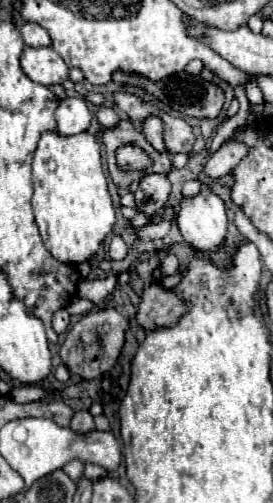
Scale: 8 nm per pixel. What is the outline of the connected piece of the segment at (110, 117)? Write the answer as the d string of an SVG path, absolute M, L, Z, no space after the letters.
M101 106L99 112L97 112L97 120L103 128L115 128L119 124L119 114L113 110L113 108L107 108L107 106Z

